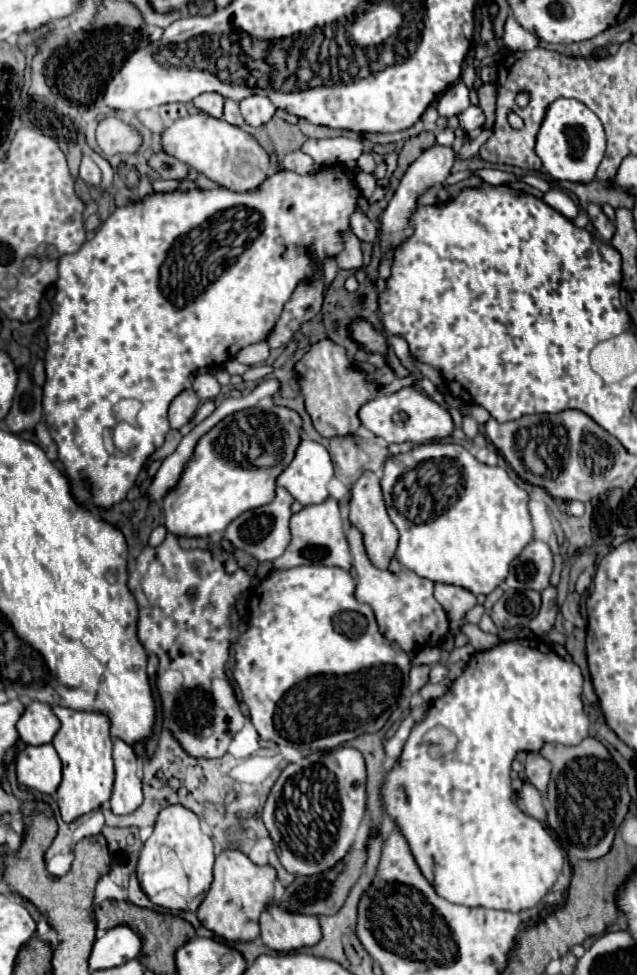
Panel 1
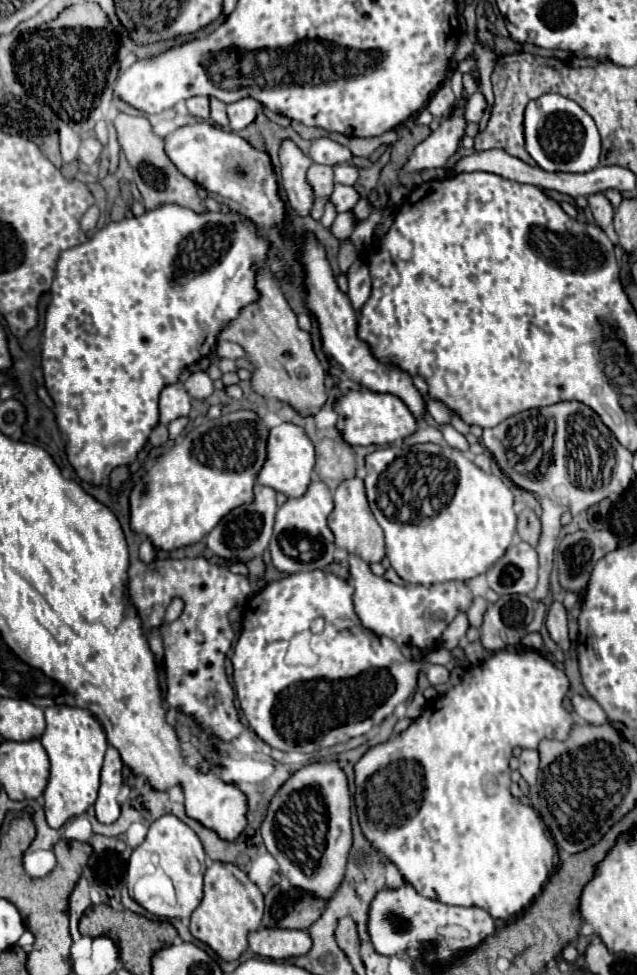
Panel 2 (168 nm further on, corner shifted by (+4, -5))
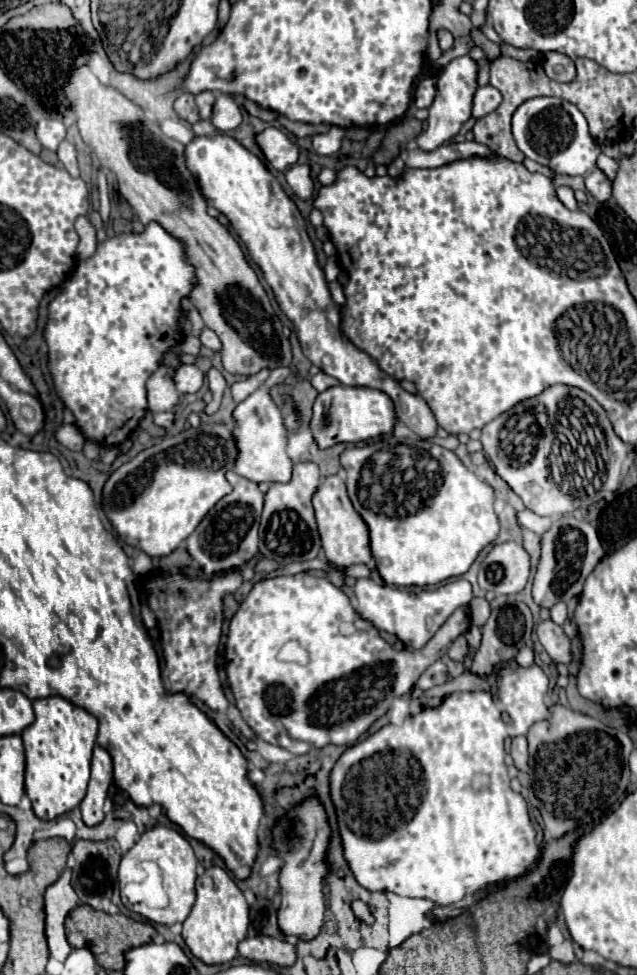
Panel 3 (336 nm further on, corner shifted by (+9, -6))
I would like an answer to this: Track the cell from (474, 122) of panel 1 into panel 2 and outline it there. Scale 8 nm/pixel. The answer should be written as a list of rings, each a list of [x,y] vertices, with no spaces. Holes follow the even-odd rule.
[[[475,93],[471,97],[467,97],[467,103],[465,103],[465,109],[463,109],[463,117],[467,123],[479,123],[481,121],[481,115],[485,111],[487,103],[483,99],[481,93]]]

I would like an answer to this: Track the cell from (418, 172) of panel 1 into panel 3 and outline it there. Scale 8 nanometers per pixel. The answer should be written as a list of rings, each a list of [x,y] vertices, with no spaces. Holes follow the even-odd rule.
[[[468,54],[454,58],[446,66],[442,66],[442,70],[438,72],[438,78],[436,78],[436,96],[428,108],[428,112],[430,112],[428,128],[426,128],[426,132],[422,132],[418,136],[418,146],[422,150],[428,152],[428,150],[442,146],[446,140],[456,136],[460,132],[462,124],[472,116],[470,114],[472,112],[472,96],[478,88],[476,78],[478,78],[478,64]]]

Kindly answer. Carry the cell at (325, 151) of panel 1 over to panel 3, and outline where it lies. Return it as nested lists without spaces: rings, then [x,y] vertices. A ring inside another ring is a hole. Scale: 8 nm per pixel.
[[[330,126],[328,132],[324,134],[316,134],[312,138],[312,146],[318,154],[322,156],[334,156],[340,152],[340,144],[342,144],[342,138],[344,138],[344,128],[340,126]]]

